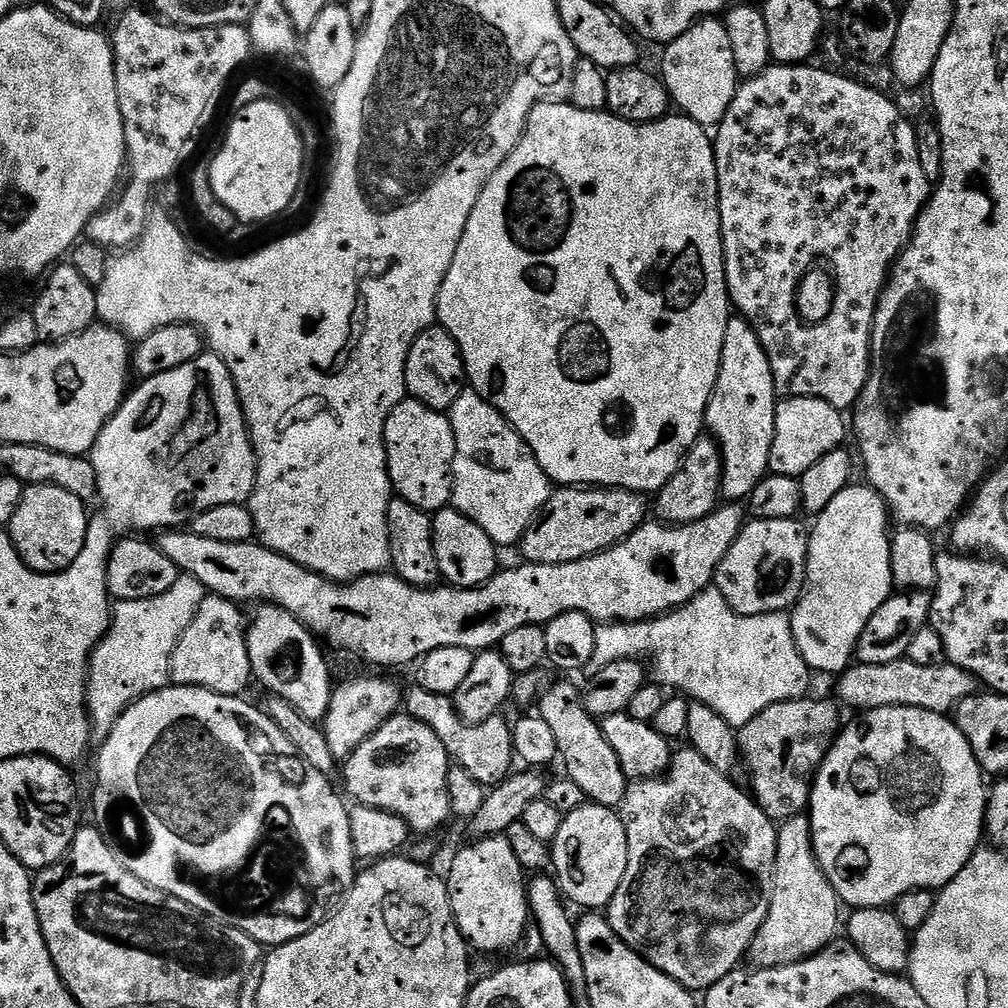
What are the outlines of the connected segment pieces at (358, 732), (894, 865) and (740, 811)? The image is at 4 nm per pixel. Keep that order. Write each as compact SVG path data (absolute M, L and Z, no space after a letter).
M387 675L360 676L357 680L348 680L345 684L337 683L332 690L330 698L330 710L322 721L322 731L330 746L330 754L338 762L343 762L378 730L390 717L397 715L402 708L402 688L392 680L387 680Z
M875 708L869 712L857 715L853 724L845 723L840 729L840 735L832 744L832 749L826 754L822 766L816 772L812 781L812 799L810 801L810 819L812 821L812 845L816 851L816 861L822 866L826 878L834 886L836 895L840 897L849 909L858 908L888 908L895 905L902 894L910 890L926 888L939 890L945 888L970 862L970 858L981 847L986 836L984 815L988 809L989 789L984 788L986 773L978 766L974 758L974 750L970 750L970 742L958 730L955 719L939 712L918 710L917 708Z
M691 746L673 755L671 765L663 776L657 776L651 780L638 780L629 783L626 790L624 803L620 805L620 821L624 823L626 830L626 842L628 843L628 861L626 862L626 874L622 874L622 882L609 902L606 915L614 934L626 942L646 962L650 962L662 974L674 978L684 988L693 994L703 994L712 988L722 978L726 978L731 972L741 967L740 959L743 961L748 955L748 949L752 947L752 940L758 934L762 922L766 922L770 910L770 898L772 897L772 879L776 869L776 834L777 825L764 811L756 805L755 799L747 791L744 792L732 781L733 777L727 772L714 770L702 754L698 754Z

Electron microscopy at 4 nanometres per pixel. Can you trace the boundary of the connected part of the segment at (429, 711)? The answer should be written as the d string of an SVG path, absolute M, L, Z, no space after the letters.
M413 686L406 692L406 712L418 722L426 722L438 734L442 746L446 746L449 761L456 764L472 780L480 784L495 786L507 780L513 771L514 753L512 751L512 729L503 715L486 718L486 722L468 724L452 705L452 696L430 694L430 690Z

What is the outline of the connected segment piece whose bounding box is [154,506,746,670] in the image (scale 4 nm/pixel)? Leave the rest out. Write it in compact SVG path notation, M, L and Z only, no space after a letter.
M720 506L709 516L693 524L669 526L663 522L655 523L645 522L641 524L640 528L634 530L634 534L627 536L621 544L610 546L604 552L587 556L578 562L566 562L565 564L529 564L527 562L520 562L517 568L508 568L505 572L504 569L497 571L496 575L492 579L487 580L480 588L453 588L451 586L419 588L413 584L407 584L405 580L401 580L395 574L377 574L375 576L363 576L357 580L337 582L328 580L326 577L317 574L317 572L311 572L309 568L298 566L298 562L294 562L274 550L265 548L259 542L249 542L246 544L239 544L238 542L214 542L214 538L202 538L190 530L161 531L155 537L154 543L158 550L162 550L162 554L166 554L166 558L170 558L170 562L174 562L174 566L180 569L183 575L191 576L201 589L207 590L211 595L220 596L224 600L233 602L256 600L255 602L259 602L260 604L278 606L282 610L294 614L294 618L301 620L308 627L309 632L321 641L329 640L334 647L341 648L344 652L353 652L354 655L361 656L368 664L377 664L380 667L377 669L388 670L384 668L400 668L403 664L412 663L412 665L415 665L423 656L430 654L434 650L438 650L442 646L462 646L466 650L477 654L485 650L492 650L502 642L502 638L506 638L506 634L510 634L513 630L518 630L518 626L526 626L527 624L543 626L550 623L554 618L558 618L558 614L566 614L567 612L581 612L597 622L635 622L637 620L650 620L657 616L663 616L665 612L671 612L672 609L681 608L683 604L690 602L702 589L709 587L715 581L716 568L722 562L722 558L726 556L726 550L730 550L734 538L738 538L740 529L746 523L746 512L740 506Z

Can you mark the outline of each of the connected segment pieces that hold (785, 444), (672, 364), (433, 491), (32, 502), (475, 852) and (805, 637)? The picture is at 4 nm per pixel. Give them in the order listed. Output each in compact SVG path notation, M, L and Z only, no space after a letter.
M818 398L781 399L776 406L774 418L774 446L770 446L770 462L768 471L774 476L801 477L818 462L818 458L826 458L835 448L841 447L844 440L845 413L839 408L830 406L830 402Z
M549 102L537 104L530 114L528 124L524 128L524 136L518 142L518 146L508 156L502 166L486 182L470 218L466 222L466 230L462 234L462 242L458 242L458 250L454 250L454 262L450 262L450 270L440 287L440 293L436 299L436 318L439 327L444 328L454 337L460 347L460 353L464 359L464 375L471 391L476 392L490 406L494 406L505 416L509 424L516 429L525 442L530 446L534 458L538 458L538 466L548 479L556 486L599 486L602 488L625 488L631 492L641 494L655 494L674 478L674 474L680 469L684 455L690 446L706 428L708 403L712 397L712 391L718 378L720 359L722 358L722 338L726 338L726 326L730 319L730 301L728 298L728 283L726 282L726 270L724 269L724 243L722 242L722 226L720 225L720 199L718 198L718 170L716 169L716 155L712 149L713 137L706 133L705 125L694 122L689 116L683 114L669 114L662 120L656 120L653 124L631 124L622 118L612 115L605 110L603 112L591 112L590 110L578 110L570 102Z
M406 398L390 414L384 431L388 476L399 499L429 514L441 512L452 503L452 471L456 439L447 415L417 400Z
M30 484L22 494L22 506L14 513L6 531L12 538L16 553L32 572L51 574L65 572L82 554L86 542L90 512L74 494L53 484Z
M507 835L490 836L486 840L475 841L473 848L464 848L452 860L452 869L446 875L448 897L458 930L468 941L469 949L480 952L508 952L516 943L525 939L530 928L528 911L528 889L526 871L518 862L511 849Z
M849 486L843 488L815 517L808 537L808 577L804 579L804 592L800 601L791 609L794 642L813 673L844 672L856 654L856 643L866 630L866 622L874 618L874 610L882 606L893 595L892 571L890 570L890 513L888 506L871 486Z

